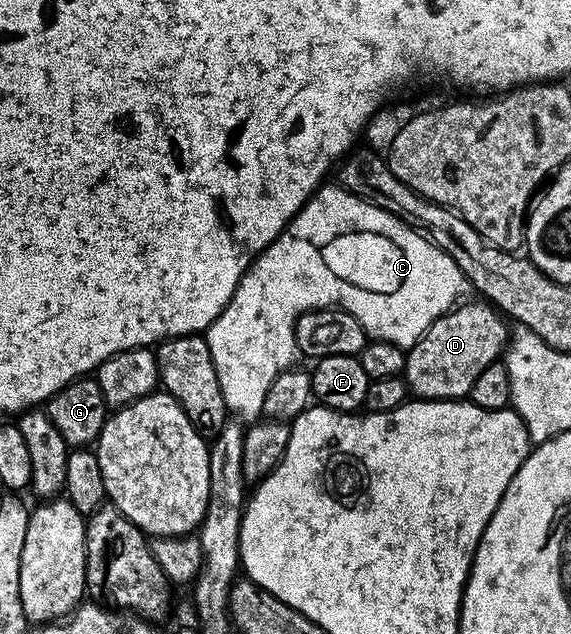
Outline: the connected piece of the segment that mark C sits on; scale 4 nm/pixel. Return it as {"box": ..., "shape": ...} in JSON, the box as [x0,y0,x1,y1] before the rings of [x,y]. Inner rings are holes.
{"box":[205,187,465,423],"shape":[[[342,187],[327,188],[316,189],[315,194],[305,202],[295,218],[284,227],[279,238],[256,257],[255,262],[248,267],[245,275],[239,280],[239,285],[231,296],[231,302],[205,331],[207,346],[213,355],[213,367],[217,371],[217,383],[221,383],[221,395],[225,395],[228,410],[244,422],[254,423],[260,420],[265,403],[265,391],[269,391],[269,383],[273,383],[273,379],[277,379],[277,375],[281,375],[281,371],[292,368],[291,353],[293,354],[295,349],[295,324],[303,313],[310,313],[313,309],[330,309],[332,307],[344,309],[349,315],[365,322],[368,338],[376,341],[388,341],[406,351],[412,349],[423,338],[423,332],[438,317],[451,312],[456,302],[460,300],[458,297],[462,295],[463,289],[465,290],[465,278],[463,272],[457,267],[457,263],[453,263],[453,259],[449,259],[449,255],[445,255],[445,251],[438,249],[432,241],[425,240],[420,233],[413,231],[404,221],[389,215],[389,211],[379,209],[373,202],[366,201],[364,197],[358,197],[357,194]]]}

